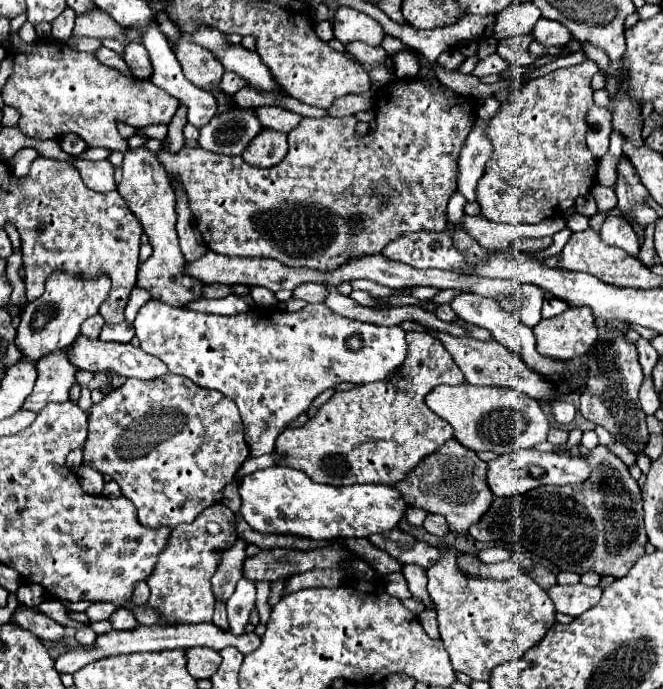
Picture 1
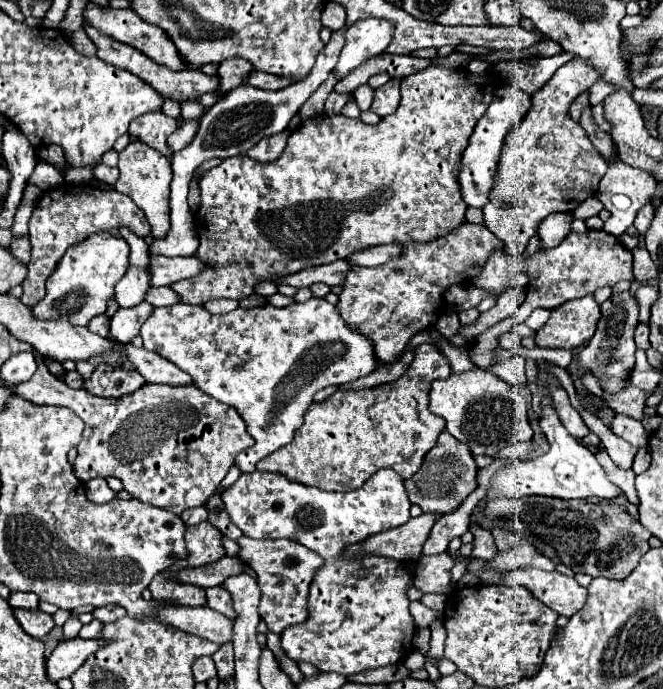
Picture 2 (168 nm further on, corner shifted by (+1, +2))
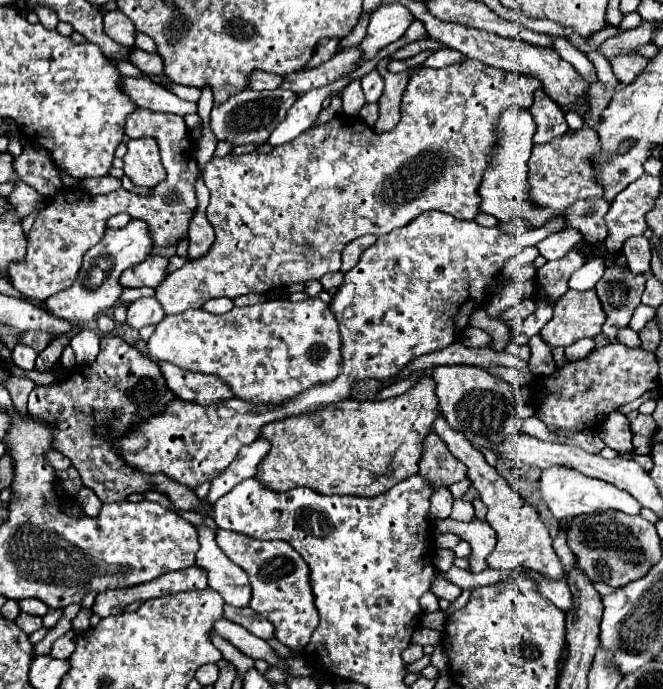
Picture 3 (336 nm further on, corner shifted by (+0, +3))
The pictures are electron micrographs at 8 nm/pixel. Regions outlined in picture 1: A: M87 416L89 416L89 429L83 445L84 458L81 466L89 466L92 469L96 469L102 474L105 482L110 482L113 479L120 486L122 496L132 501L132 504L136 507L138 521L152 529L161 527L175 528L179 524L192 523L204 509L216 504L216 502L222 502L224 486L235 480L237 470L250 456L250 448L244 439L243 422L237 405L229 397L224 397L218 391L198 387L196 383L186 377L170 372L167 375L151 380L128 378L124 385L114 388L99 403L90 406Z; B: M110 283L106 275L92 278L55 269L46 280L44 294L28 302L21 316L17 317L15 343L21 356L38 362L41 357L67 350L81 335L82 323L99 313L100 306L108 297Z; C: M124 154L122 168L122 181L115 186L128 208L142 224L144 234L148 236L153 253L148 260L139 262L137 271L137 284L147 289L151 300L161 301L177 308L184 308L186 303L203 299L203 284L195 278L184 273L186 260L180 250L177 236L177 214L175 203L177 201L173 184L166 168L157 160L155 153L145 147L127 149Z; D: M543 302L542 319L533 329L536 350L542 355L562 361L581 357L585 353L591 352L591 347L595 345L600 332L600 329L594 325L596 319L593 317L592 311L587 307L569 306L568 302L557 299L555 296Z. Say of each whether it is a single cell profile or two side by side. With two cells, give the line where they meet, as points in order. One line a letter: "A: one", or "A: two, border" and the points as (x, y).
A: one
B: one
C: one
D: two, border (568, 305), (561, 313), (542, 319)

